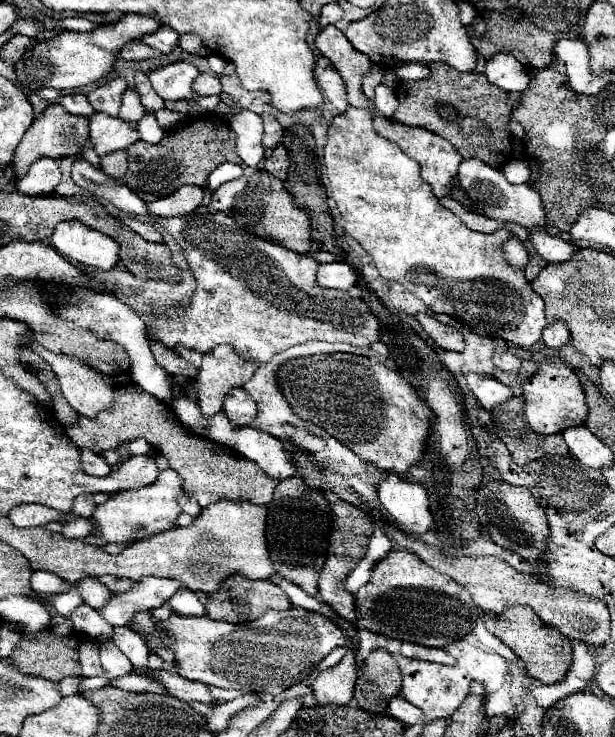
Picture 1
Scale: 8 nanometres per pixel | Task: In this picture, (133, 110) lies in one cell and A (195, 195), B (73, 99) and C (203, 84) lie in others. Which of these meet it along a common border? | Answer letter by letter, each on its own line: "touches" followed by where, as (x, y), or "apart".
A: apart
B: apart
C: apart

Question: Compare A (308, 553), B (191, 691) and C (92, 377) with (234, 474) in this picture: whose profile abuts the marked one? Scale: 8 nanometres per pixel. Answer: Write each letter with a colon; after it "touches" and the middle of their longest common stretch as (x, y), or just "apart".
A: touches (273, 493)
B: apart
C: touches (101, 411)

